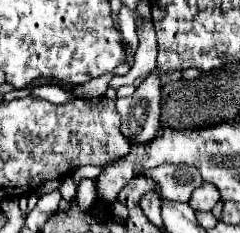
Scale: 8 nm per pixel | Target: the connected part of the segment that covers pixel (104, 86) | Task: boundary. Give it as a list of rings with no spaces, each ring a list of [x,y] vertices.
[[[104,74],[100,78],[94,78],[90,82],[84,82],[84,84],[78,84],[72,88],[72,94],[76,98],[92,98],[92,96],[102,96],[106,94],[108,90],[108,82],[114,78],[114,74]]]

